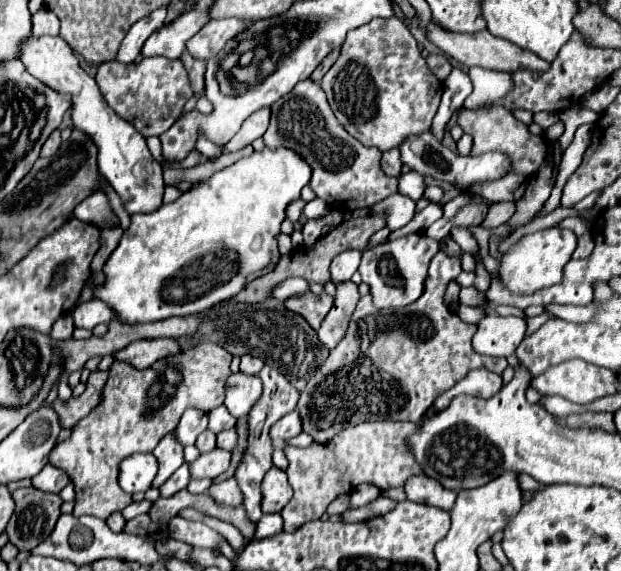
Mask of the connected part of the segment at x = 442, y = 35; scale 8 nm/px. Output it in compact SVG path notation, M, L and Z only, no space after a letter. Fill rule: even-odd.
M434 21L428 23L428 29L424 31L426 39L430 43L434 43L442 53L450 55L452 59L456 59L460 65L464 67L484 67L484 69L494 69L494 71L516 71L516 69L536 69L536 71L544 71L548 69L546 61L540 61L540 57L536 57L534 53L528 53L526 49L516 49L516 45L512 45L506 39L494 37L488 29L478 31L478 33L452 33L442 29L440 25L436 25Z

